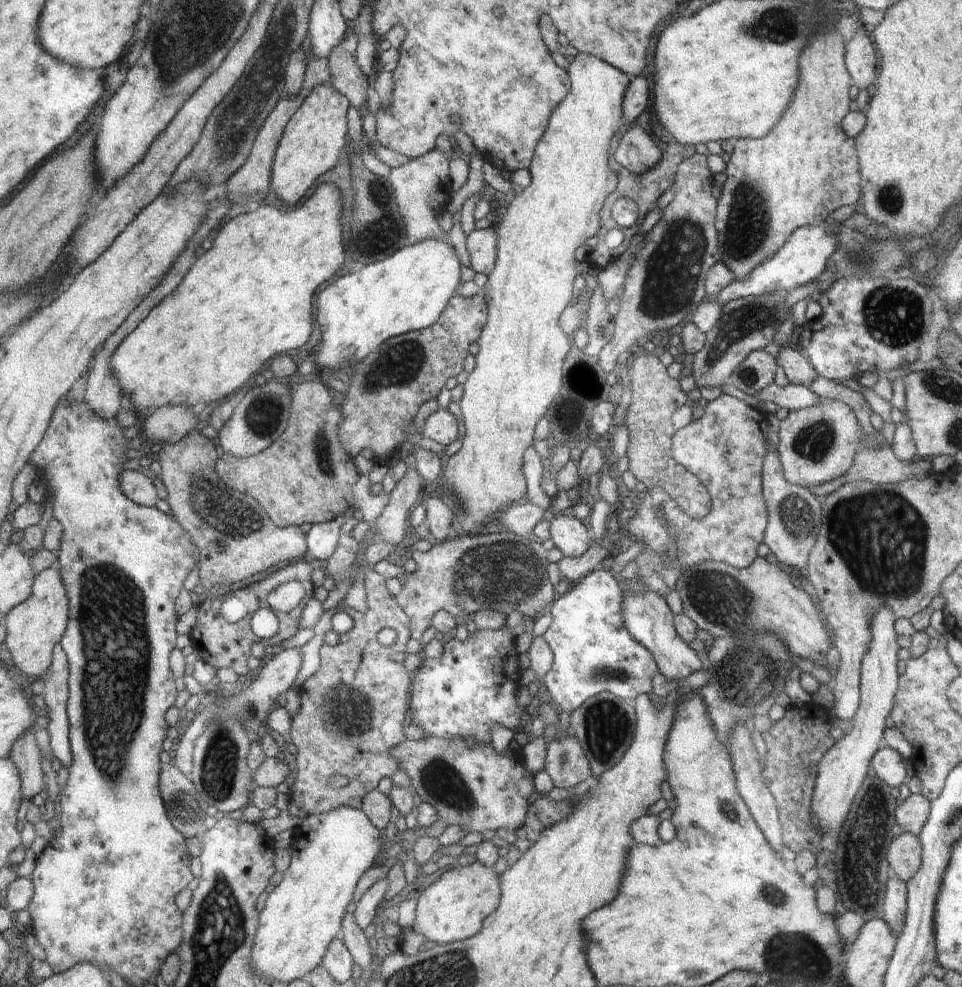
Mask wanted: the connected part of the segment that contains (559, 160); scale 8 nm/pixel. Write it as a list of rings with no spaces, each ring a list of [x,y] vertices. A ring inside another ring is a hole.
[[[578,53],[573,60],[573,63],[569,64],[567,73],[570,76],[571,92],[568,96],[568,100],[564,100],[564,104],[560,104],[560,108],[556,108],[556,112],[552,114],[552,122],[549,120],[549,126],[540,143],[535,148],[534,160],[529,168],[531,174],[531,183],[523,190],[521,194],[514,195],[511,200],[505,214],[501,217],[498,224],[495,224],[495,231],[497,236],[497,262],[495,268],[487,276],[488,280],[484,287],[481,289],[484,292],[485,299],[487,300],[489,308],[489,320],[488,324],[484,326],[484,332],[480,335],[479,346],[480,350],[475,355],[475,368],[470,372],[468,378],[463,383],[464,392],[461,400],[458,402],[463,412],[464,430],[461,433],[462,447],[456,454],[449,456],[442,474],[440,493],[447,493],[447,496],[451,498],[447,502],[455,513],[455,523],[453,524],[458,531],[459,536],[456,538],[467,537],[468,535],[474,535],[478,533],[478,530],[482,526],[486,526],[488,522],[492,522],[494,518],[499,516],[501,510],[507,509],[512,505],[516,505],[522,502],[522,498],[526,496],[526,478],[524,478],[524,472],[522,472],[522,456],[524,456],[524,450],[532,444],[532,438],[534,438],[534,428],[536,428],[536,422],[542,419],[547,414],[548,407],[552,404],[552,398],[558,397],[560,387],[563,386],[563,368],[562,362],[565,362],[567,355],[570,352],[570,342],[566,338],[566,333],[563,331],[562,326],[559,324],[561,318],[560,314],[566,310],[572,300],[572,294],[574,294],[574,280],[576,276],[582,272],[578,270],[578,264],[576,264],[576,248],[582,246],[590,236],[596,236],[600,226],[600,210],[603,210],[604,200],[610,198],[612,192],[618,186],[618,177],[615,172],[612,172],[612,168],[608,168],[608,150],[610,150],[610,140],[614,136],[614,130],[616,126],[621,126],[622,122],[622,96],[624,92],[627,92],[628,76],[620,69],[608,64],[607,61],[603,61],[600,57],[594,55]]]

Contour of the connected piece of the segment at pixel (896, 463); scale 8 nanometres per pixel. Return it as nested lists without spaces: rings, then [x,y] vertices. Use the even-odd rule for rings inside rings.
[[[866,447],[854,455],[852,466],[840,477],[848,481],[870,481],[876,484],[901,483],[910,477],[924,478],[932,472],[930,461],[901,461],[891,448]]]

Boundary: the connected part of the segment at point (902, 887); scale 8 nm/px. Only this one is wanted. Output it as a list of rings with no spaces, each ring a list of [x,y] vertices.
[[[890,873],[883,904],[883,919],[890,927],[896,940],[900,938],[905,925],[907,909],[907,886],[896,875]]]

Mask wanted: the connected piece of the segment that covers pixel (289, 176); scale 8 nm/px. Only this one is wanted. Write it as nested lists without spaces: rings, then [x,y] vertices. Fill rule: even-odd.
[[[331,82],[319,84],[288,122],[271,166],[271,190],[286,206],[298,204],[314,180],[338,164],[338,150],[346,144],[346,97]]]

